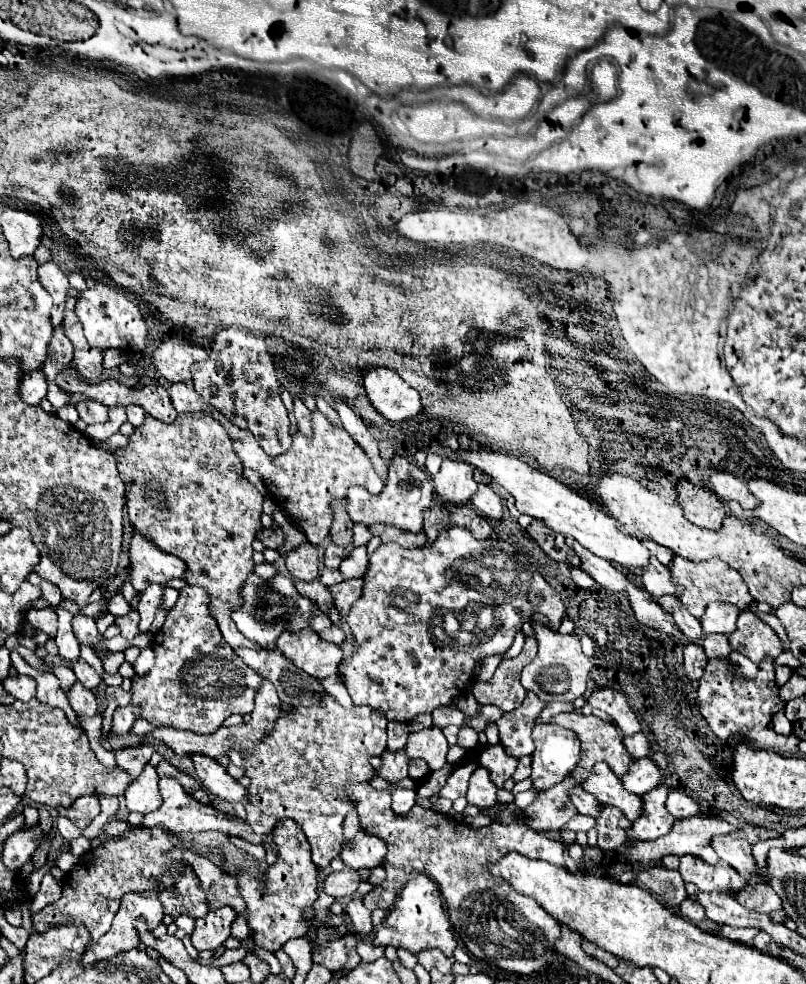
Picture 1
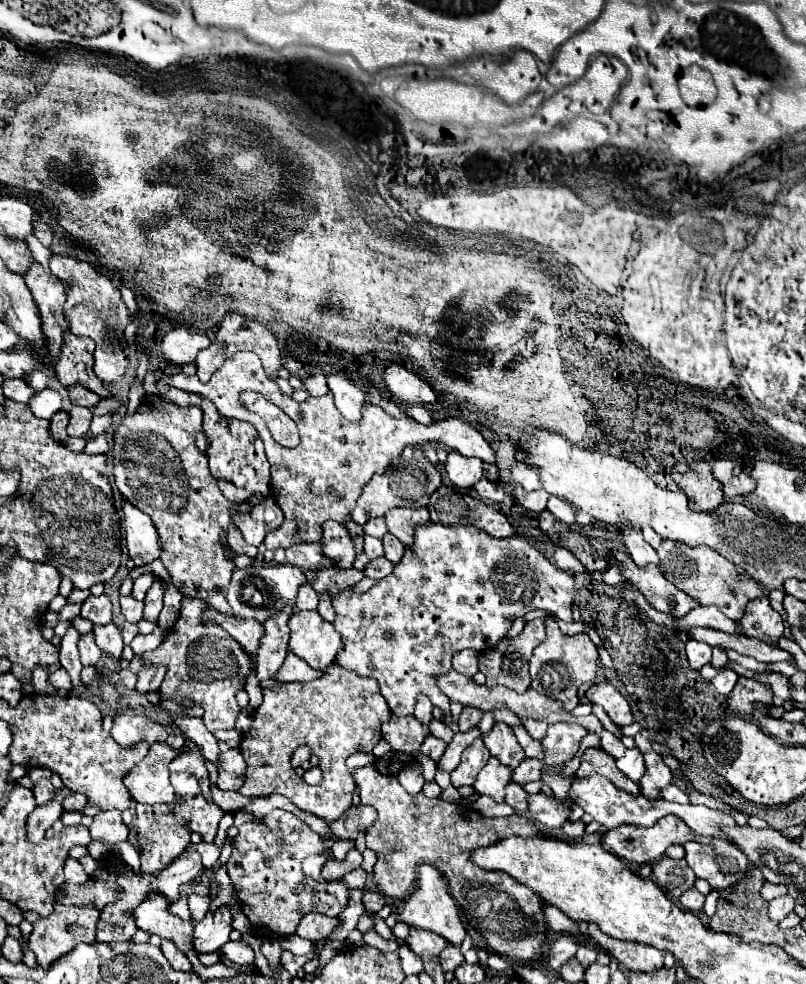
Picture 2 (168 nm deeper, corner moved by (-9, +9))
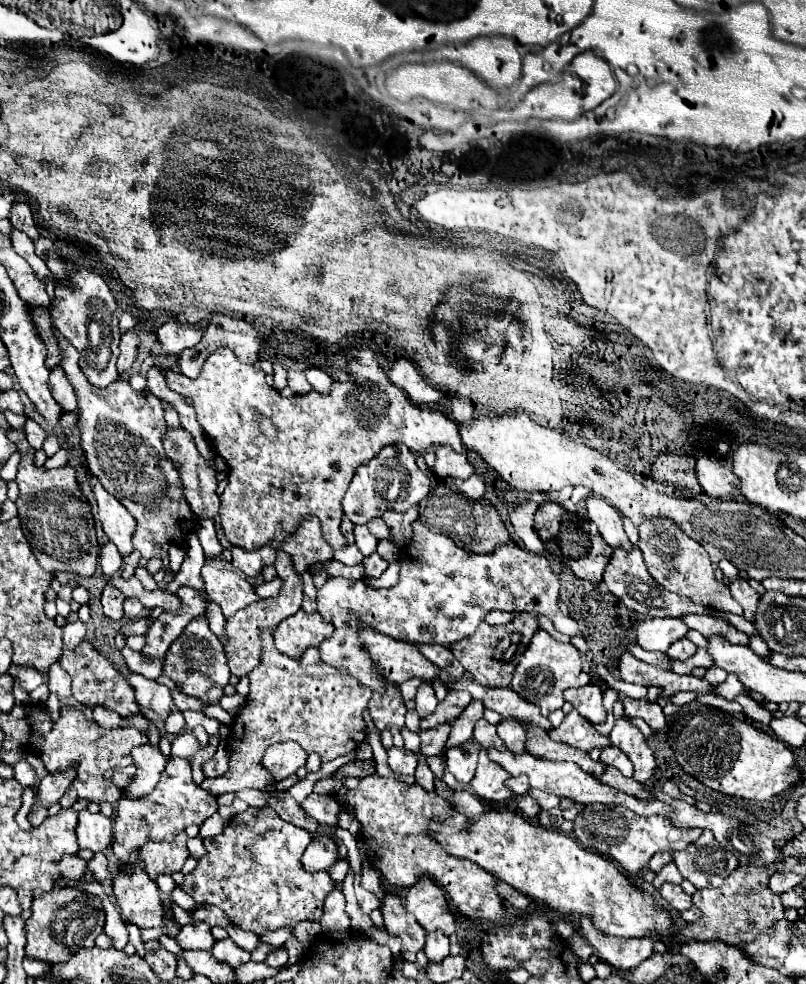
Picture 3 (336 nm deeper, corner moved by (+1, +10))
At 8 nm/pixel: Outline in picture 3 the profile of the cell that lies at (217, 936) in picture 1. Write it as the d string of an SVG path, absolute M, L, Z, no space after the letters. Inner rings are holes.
M194 921L194 923L188 923L180 929L180 933L176 935L176 943L184 949L184 951L210 951L212 945L214 945L214 937L210 933L210 925L206 923L200 923L200 921Z

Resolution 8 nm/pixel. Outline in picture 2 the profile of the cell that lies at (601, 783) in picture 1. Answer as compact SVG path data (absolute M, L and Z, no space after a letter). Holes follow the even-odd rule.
M590 748L586 750L580 768L576 770L578 778L586 778L590 774L600 774L604 778L608 778L616 788L638 796L640 794L640 786L636 782L630 782L630 778L626 778L618 768L616 768L616 758L612 758L608 752L604 752L602 748Z

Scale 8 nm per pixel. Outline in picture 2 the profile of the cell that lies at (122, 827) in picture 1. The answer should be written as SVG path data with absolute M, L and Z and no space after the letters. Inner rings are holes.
M118 810L98 812L90 826L90 836L92 840L98 838L108 844L118 844L128 838L128 826L122 822L122 816Z

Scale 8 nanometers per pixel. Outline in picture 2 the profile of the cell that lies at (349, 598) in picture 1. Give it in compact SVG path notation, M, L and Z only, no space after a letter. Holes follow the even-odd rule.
M382 556L382 558L378 558L378 560L368 562L368 566L364 568L364 576L366 576L366 578L372 578L372 580L382 580L384 576L390 574L392 568L394 568L394 564L392 564L386 556Z

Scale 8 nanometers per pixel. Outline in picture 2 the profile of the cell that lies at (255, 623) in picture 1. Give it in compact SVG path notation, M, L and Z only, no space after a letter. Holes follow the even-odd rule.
M288 564L274 566L250 566L244 570L234 570L226 600L234 610L236 618L254 618L258 622L266 622L274 612L284 610L288 604L296 606L296 594L302 584L306 584L306 576L300 568Z

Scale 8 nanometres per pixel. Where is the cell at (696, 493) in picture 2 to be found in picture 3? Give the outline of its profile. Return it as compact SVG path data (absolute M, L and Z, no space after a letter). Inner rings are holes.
M670 453L658 455L656 461L652 463L652 479L656 483L684 487L700 495L702 489L694 475L696 473L694 463L696 463L694 457L680 457L680 455L670 455Z

